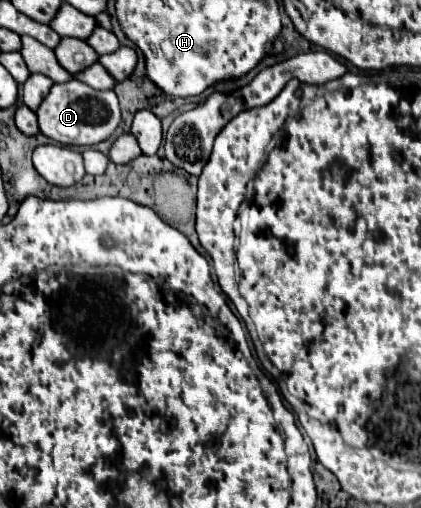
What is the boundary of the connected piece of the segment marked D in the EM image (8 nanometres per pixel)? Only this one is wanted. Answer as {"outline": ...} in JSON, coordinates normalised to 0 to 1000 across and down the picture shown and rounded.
{"outline":[[[164,157],[154,165],[126,165],[121,181],[107,189],[88,213],[93,260],[121,276],[169,287],[221,287],[259,272],[287,240],[283,197],[268,177],[221,177],[188,157]]]}

